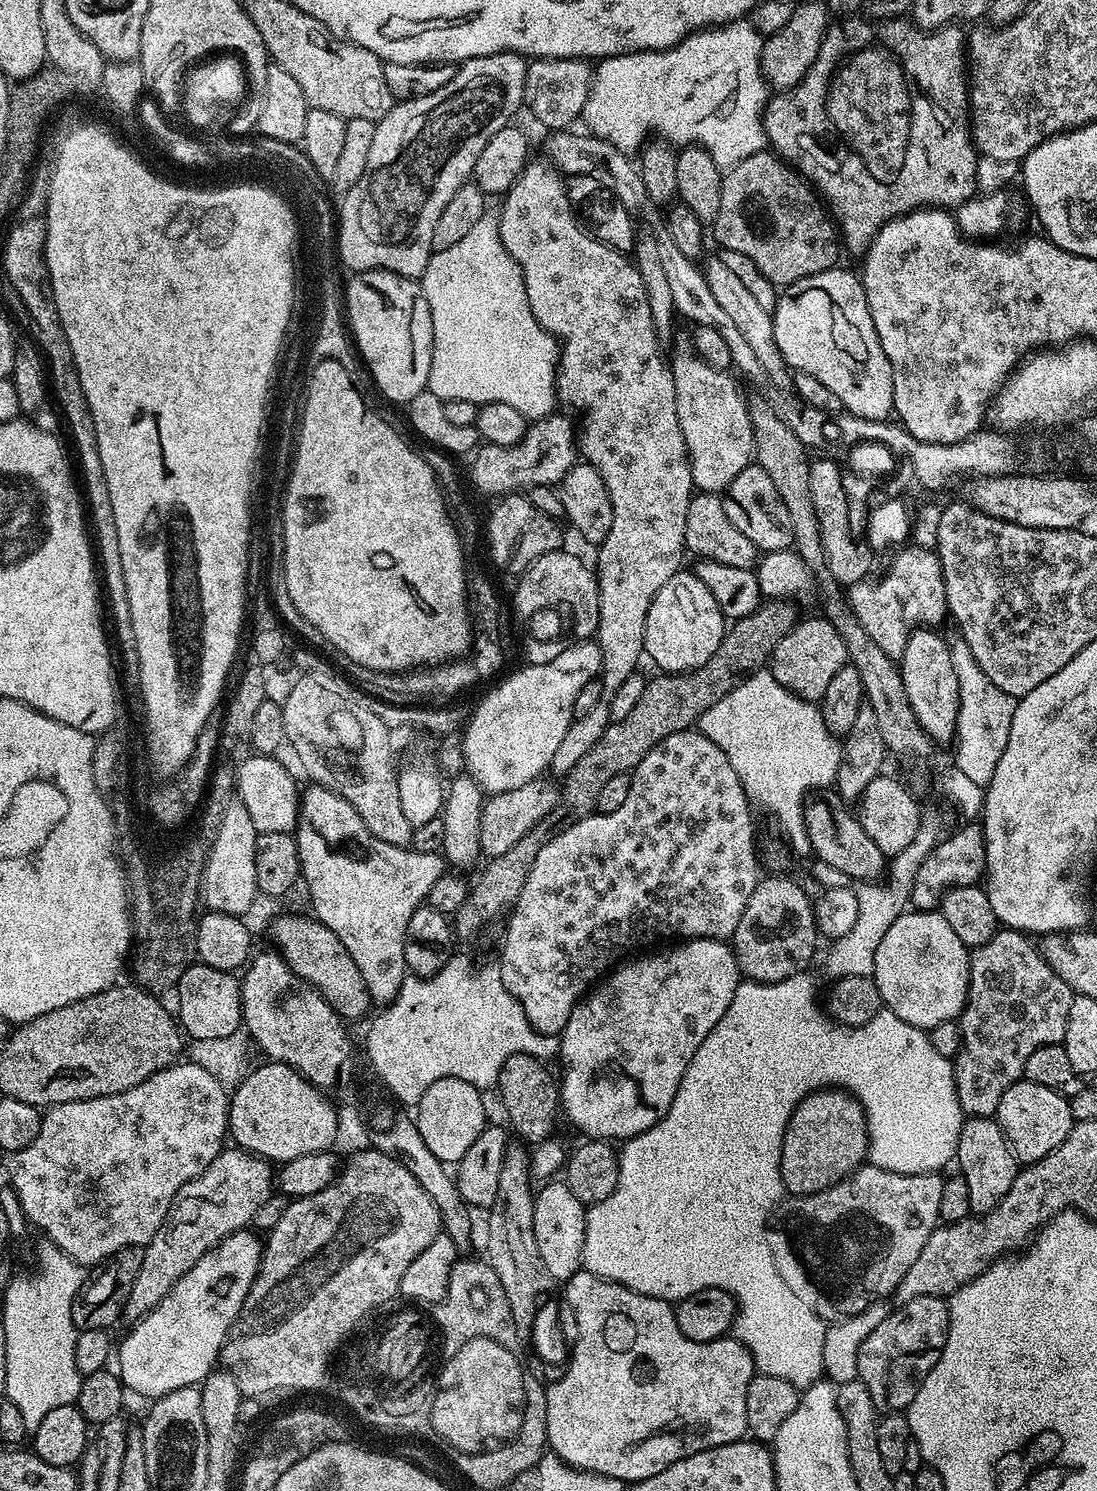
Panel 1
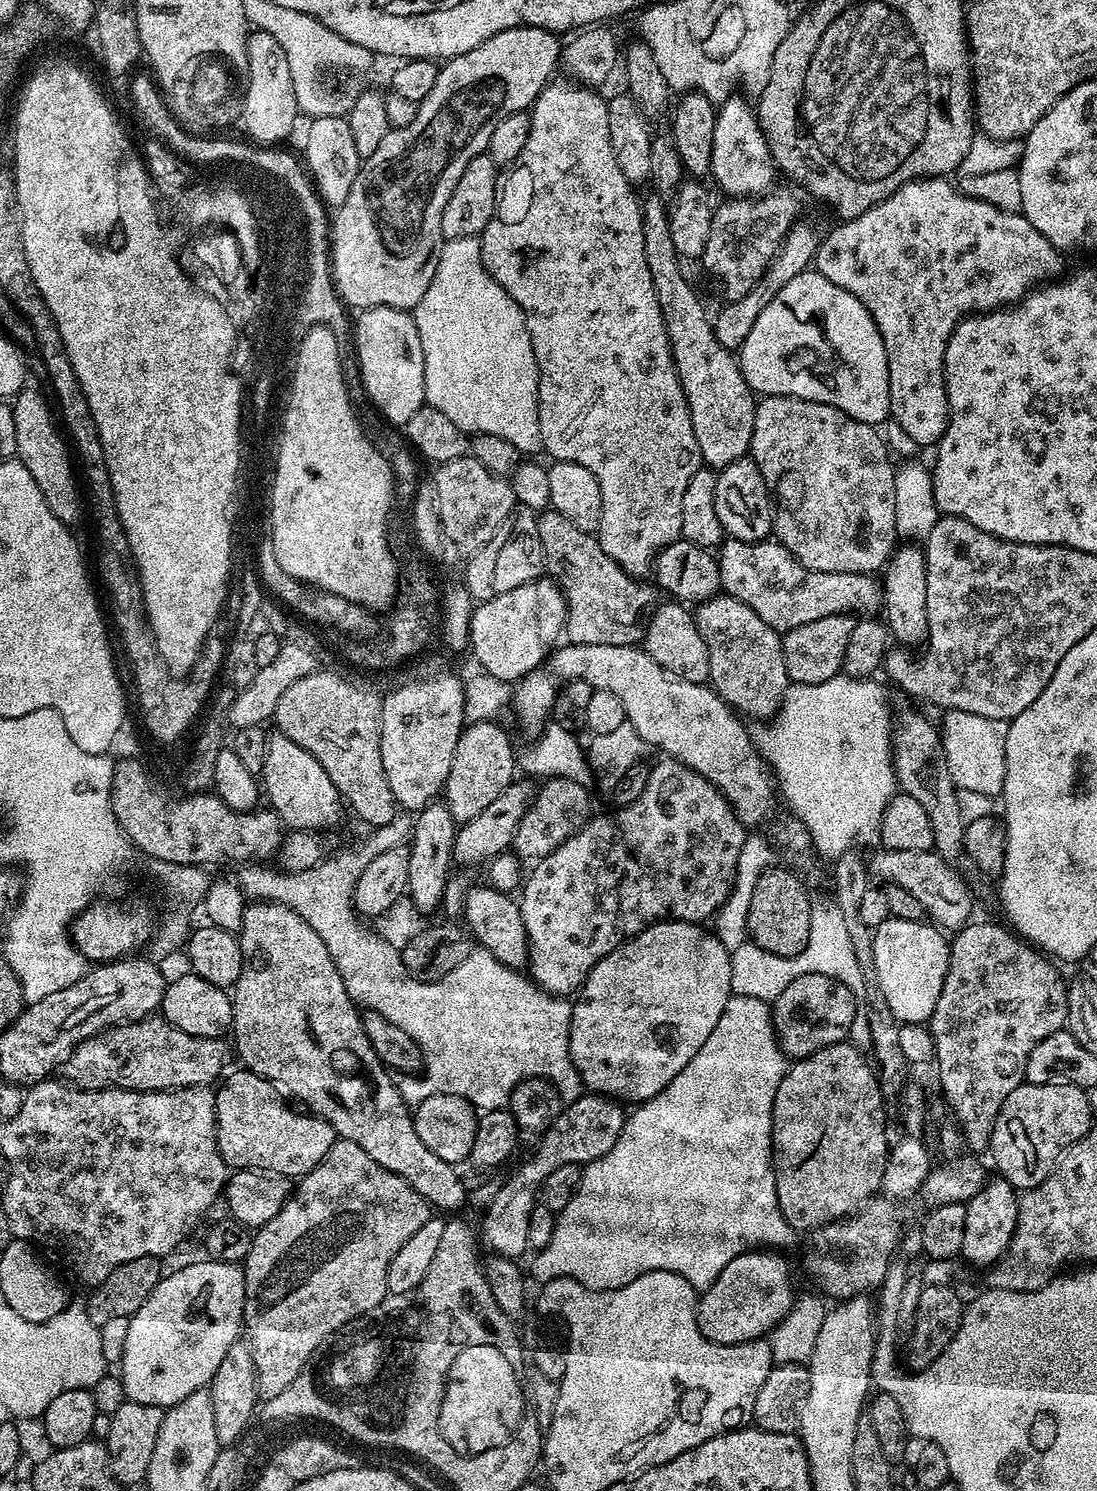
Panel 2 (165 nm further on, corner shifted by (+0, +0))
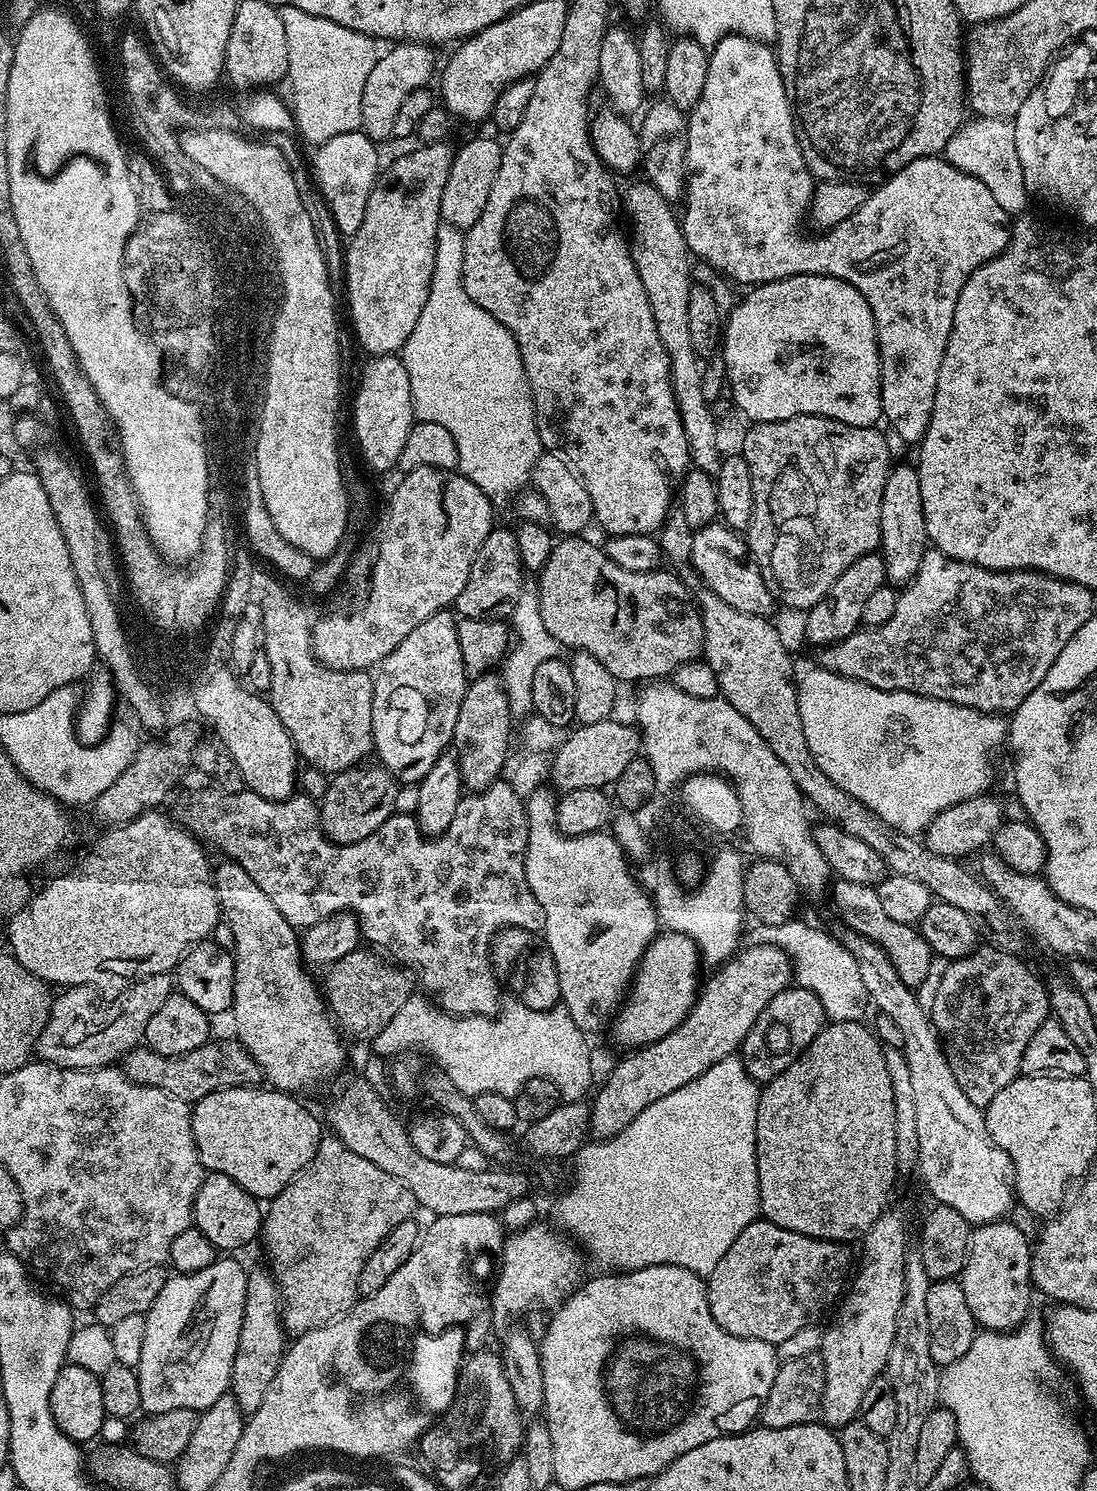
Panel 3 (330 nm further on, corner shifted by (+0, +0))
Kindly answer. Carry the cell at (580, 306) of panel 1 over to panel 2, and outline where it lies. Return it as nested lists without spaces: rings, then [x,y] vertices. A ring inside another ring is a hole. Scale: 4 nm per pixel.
[[[556,78],[548,83],[532,103],[530,115],[530,138],[526,138],[526,146],[522,146],[522,154],[503,173],[502,183],[498,188],[496,209],[490,222],[480,233],[480,257],[486,270],[518,302],[524,315],[524,321],[530,334],[530,342],[534,350],[536,365],[540,371],[538,382],[538,426],[542,426],[543,451],[552,455],[553,461],[565,460],[578,462],[598,478],[598,490],[602,490],[602,518],[598,529],[598,539],[602,550],[626,570],[626,574],[644,578],[653,571],[656,555],[666,546],[681,539],[682,530],[682,494],[686,494],[686,486],[690,486],[690,478],[702,466],[698,438],[694,438],[694,426],[690,422],[690,410],[686,402],[686,394],[682,390],[680,376],[676,373],[676,363],[672,357],[672,343],[666,334],[664,315],[658,302],[658,294],[654,294],[654,282],[650,270],[646,266],[646,250],[642,234],[641,201],[636,200],[637,192],[634,185],[622,174],[618,166],[618,158],[610,144],[608,101],[600,97],[599,91],[586,88],[582,84],[569,82],[564,78]]]

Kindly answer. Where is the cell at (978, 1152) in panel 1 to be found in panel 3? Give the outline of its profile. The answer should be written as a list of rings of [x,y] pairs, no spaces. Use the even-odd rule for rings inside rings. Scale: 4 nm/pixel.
[[[1008,1218],[995,1220],[993,1224],[981,1224],[971,1229],[968,1238],[968,1257],[958,1277],[962,1291],[966,1293],[966,1306],[970,1306],[970,1314],[974,1314],[981,1329],[989,1332],[1010,1332],[1023,1324],[1029,1319],[1028,1303],[1031,1302],[1032,1296],[1034,1297],[1030,1274],[1033,1245],[1030,1243],[1030,1236],[1028,1240],[1027,1234],[1010,1221]]]

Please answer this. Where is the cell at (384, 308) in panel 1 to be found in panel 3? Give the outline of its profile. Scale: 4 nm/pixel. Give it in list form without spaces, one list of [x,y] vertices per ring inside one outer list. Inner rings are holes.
[[[393,354],[391,356],[374,356],[371,357],[363,365],[363,372],[361,374],[361,382],[359,388],[354,393],[354,399],[351,401],[352,406],[352,420],[356,423],[356,440],[360,443],[360,452],[364,455],[364,460],[373,468],[376,472],[388,472],[391,468],[395,469],[400,463],[400,455],[402,454],[402,446],[406,446],[406,434],[410,434],[414,423],[414,417],[412,415],[412,395],[410,394],[410,374],[406,374],[406,366],[403,359],[399,355]]]

